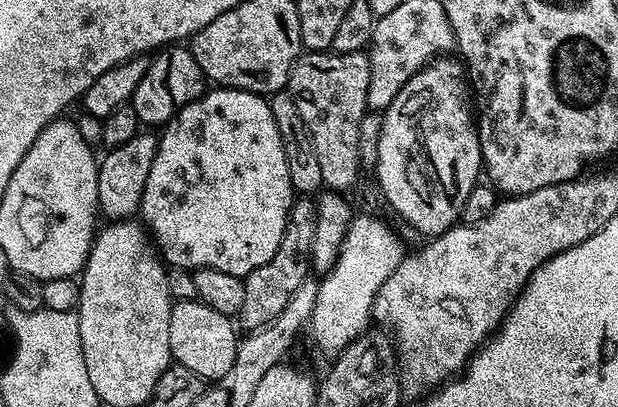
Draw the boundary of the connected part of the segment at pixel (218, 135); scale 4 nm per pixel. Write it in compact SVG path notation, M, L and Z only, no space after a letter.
M217 86L205 90L200 99L180 108L176 118L163 128L164 135L159 136L157 152L154 153L153 164L150 165L149 177L146 179L145 191L141 195L139 214L144 215L142 223L150 232L163 262L169 268L183 267L186 271L195 272L200 268L217 270L219 273L246 276L258 265L266 265L274 253L278 253L278 245L288 228L288 214L294 202L294 192L290 181L290 168L286 166L286 149L282 149L282 137L278 137L278 125L274 125L274 113L271 102L263 94L239 91L238 88Z

